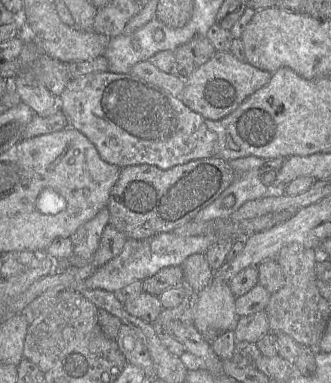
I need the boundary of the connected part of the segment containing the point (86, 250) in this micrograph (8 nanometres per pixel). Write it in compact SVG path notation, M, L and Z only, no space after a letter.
M105 207L72 234L70 240L73 243L73 255L90 260L99 248L103 231L109 221L110 212L108 207Z

